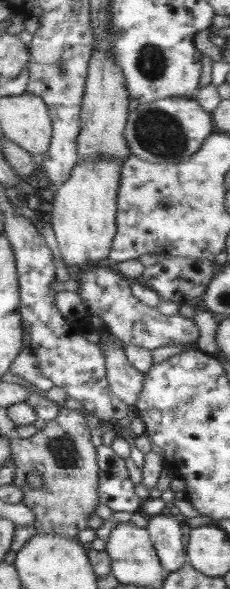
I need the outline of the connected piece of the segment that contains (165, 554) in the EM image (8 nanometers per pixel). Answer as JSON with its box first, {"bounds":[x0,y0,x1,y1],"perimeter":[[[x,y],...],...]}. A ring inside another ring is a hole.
{"bounds":[146,511,187,572],"perimeter":[[[164,511],[161,514],[150,516],[146,526],[157,557],[165,571],[177,572],[187,562],[185,550],[183,550],[183,524],[175,520],[175,517]]]}

